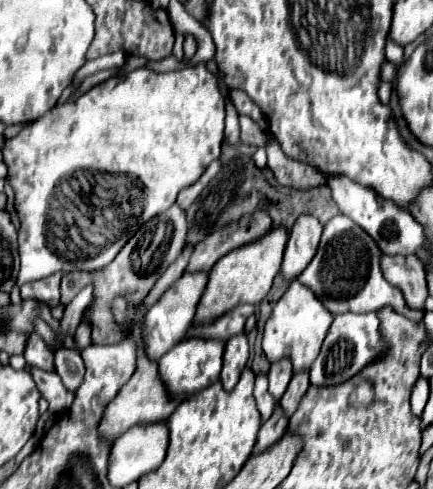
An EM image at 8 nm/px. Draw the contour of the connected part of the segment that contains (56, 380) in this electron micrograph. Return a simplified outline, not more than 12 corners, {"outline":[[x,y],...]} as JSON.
{"outline":[[30,367],[46,411],[70,408],[74,393],[64,389],[58,373]]}

